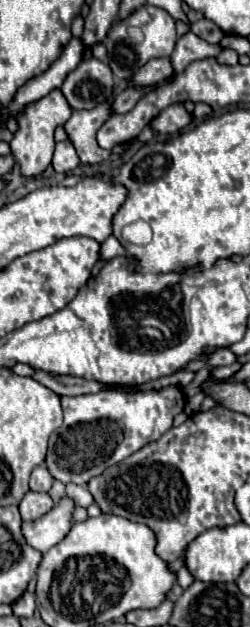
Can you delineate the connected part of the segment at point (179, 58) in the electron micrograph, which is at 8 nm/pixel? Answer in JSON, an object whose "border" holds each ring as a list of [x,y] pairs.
{"border":[[[188,32],[182,38],[178,38],[176,48],[172,52],[172,66],[176,72],[182,72],[188,64],[202,60],[202,58],[214,58],[222,52],[222,48],[218,44],[208,44],[204,40],[200,40],[196,34]]]}

